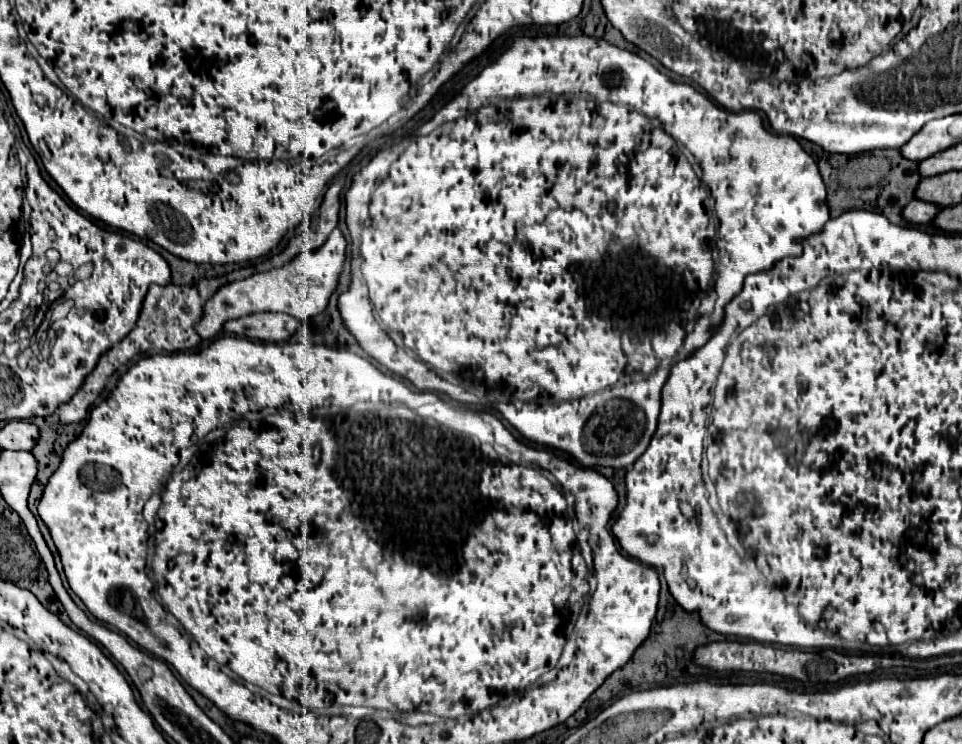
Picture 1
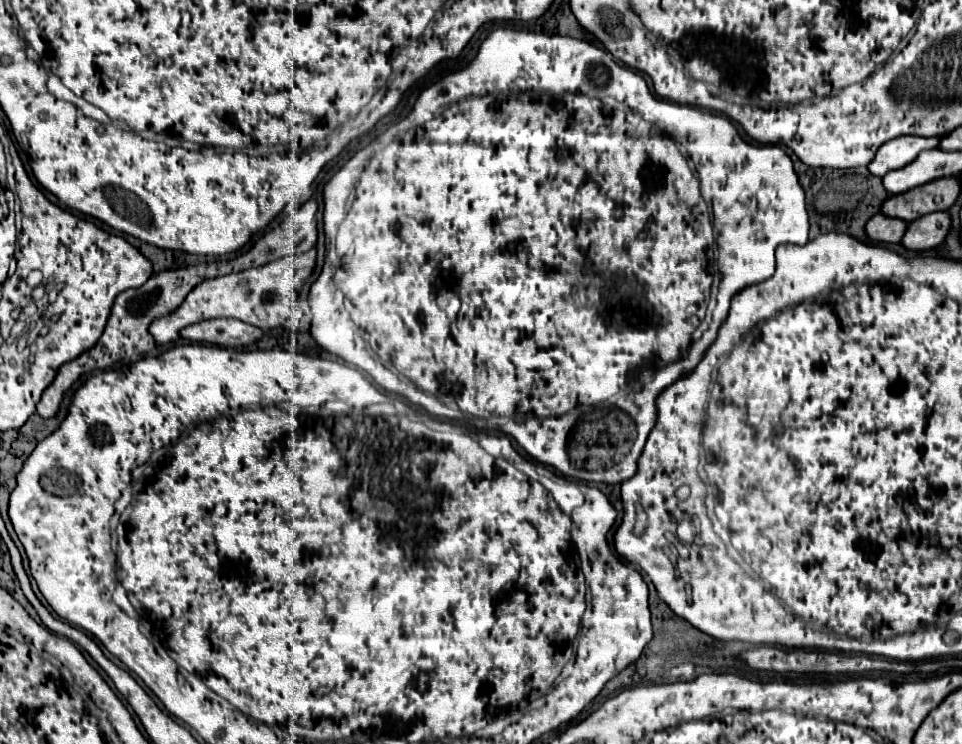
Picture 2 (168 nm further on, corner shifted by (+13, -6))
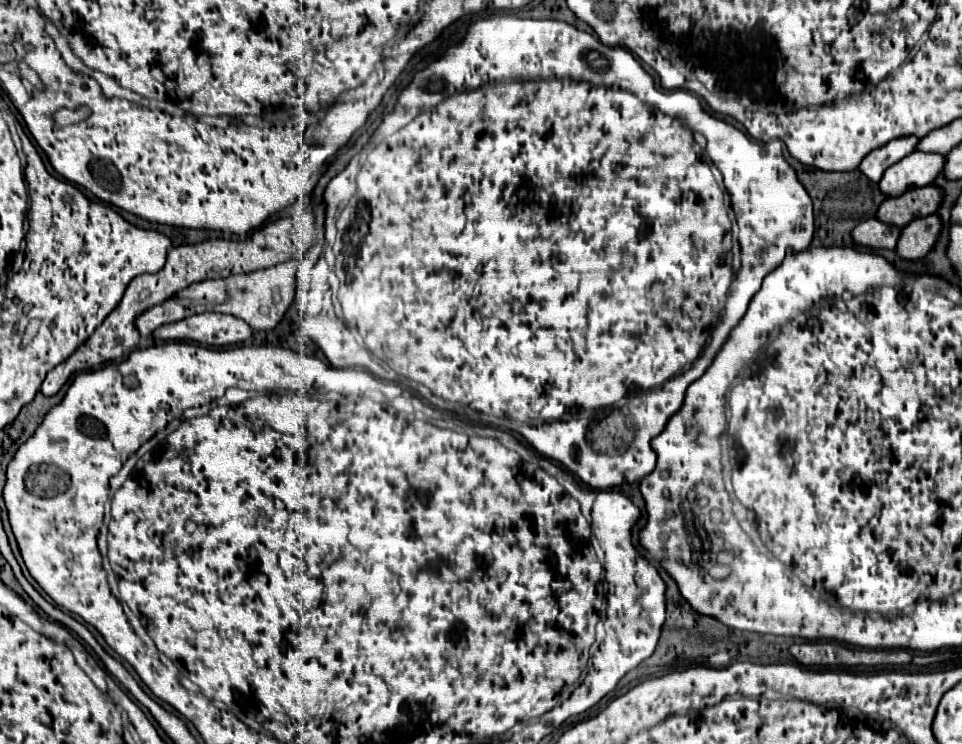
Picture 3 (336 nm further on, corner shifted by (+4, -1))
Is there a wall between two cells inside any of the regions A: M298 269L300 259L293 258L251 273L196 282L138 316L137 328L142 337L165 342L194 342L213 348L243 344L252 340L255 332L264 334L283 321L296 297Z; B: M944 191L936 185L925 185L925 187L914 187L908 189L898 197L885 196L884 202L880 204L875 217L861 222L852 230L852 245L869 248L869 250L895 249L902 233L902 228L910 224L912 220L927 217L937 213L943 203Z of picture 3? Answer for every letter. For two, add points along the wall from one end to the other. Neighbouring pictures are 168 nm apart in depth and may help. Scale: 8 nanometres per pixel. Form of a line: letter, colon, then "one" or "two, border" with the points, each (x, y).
A: two, border (254, 332), (238, 316), (207, 311), (163, 324), (152, 335), (153, 337)
B: two, border (875, 217), (889, 224), (896, 224), (901, 228)

